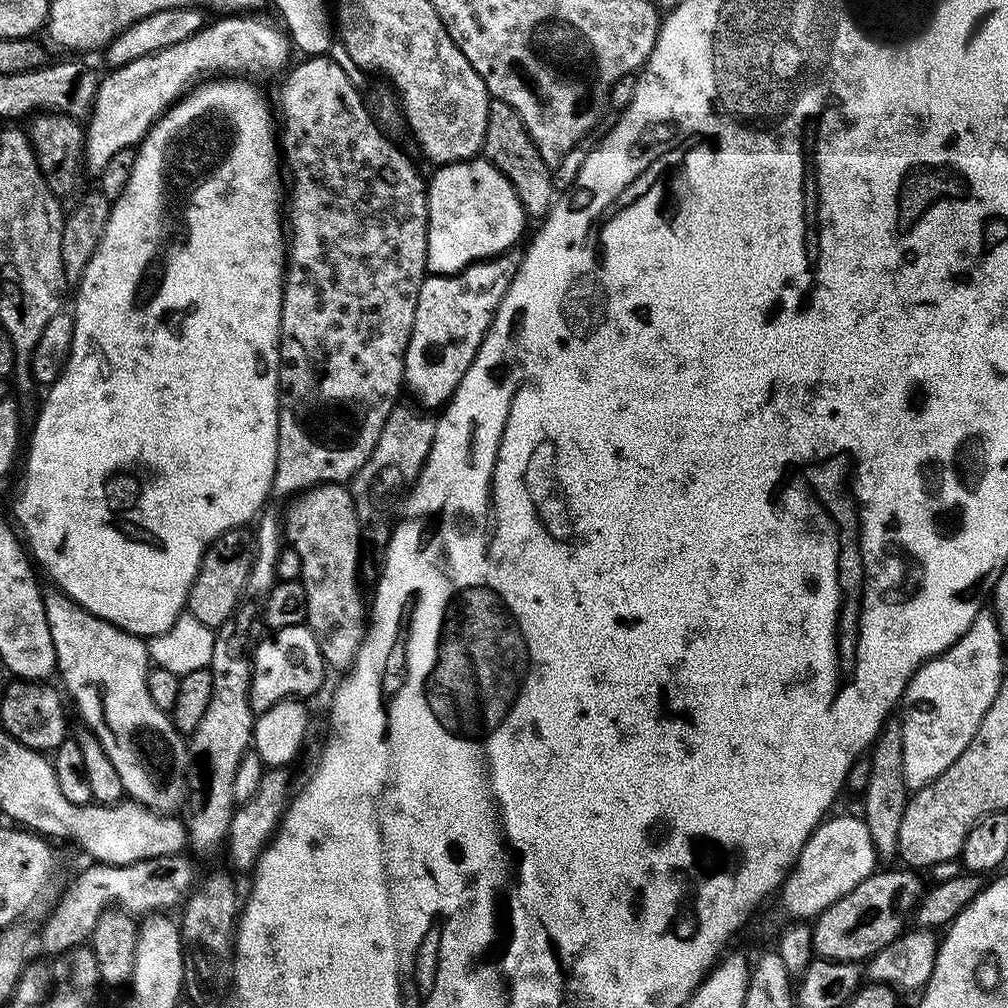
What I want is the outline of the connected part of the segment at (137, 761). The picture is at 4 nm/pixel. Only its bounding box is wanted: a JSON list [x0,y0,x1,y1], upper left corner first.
[43,590,190,814]

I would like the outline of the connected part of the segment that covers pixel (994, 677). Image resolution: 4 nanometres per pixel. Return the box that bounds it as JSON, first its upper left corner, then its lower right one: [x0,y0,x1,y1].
[902,614,1005,790]

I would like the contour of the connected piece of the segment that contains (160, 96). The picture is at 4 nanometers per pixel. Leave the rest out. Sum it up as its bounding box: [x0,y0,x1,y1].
[86,13,292,155]

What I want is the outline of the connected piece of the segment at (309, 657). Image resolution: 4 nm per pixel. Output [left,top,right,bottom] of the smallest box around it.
[250,624,326,713]

